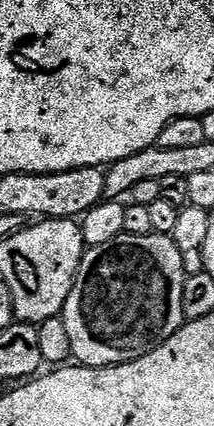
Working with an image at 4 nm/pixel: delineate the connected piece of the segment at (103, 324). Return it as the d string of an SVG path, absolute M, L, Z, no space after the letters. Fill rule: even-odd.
M125 233L113 243L88 247L76 284L62 312L66 333L70 337L72 359L85 367L116 367L120 363L141 359L162 346L186 322L182 309L185 278L182 253L178 253L178 245L170 235Z

